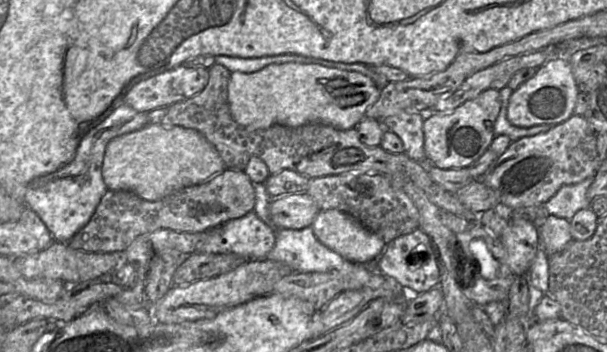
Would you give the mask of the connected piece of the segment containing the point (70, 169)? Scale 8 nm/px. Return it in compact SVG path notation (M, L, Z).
M121 102L104 120L81 139L75 158L59 170L38 177L27 186L24 200L43 221L55 241L67 243L91 219L101 198L107 192L102 165L107 144L118 136L136 131L148 124L148 112L139 112Z

